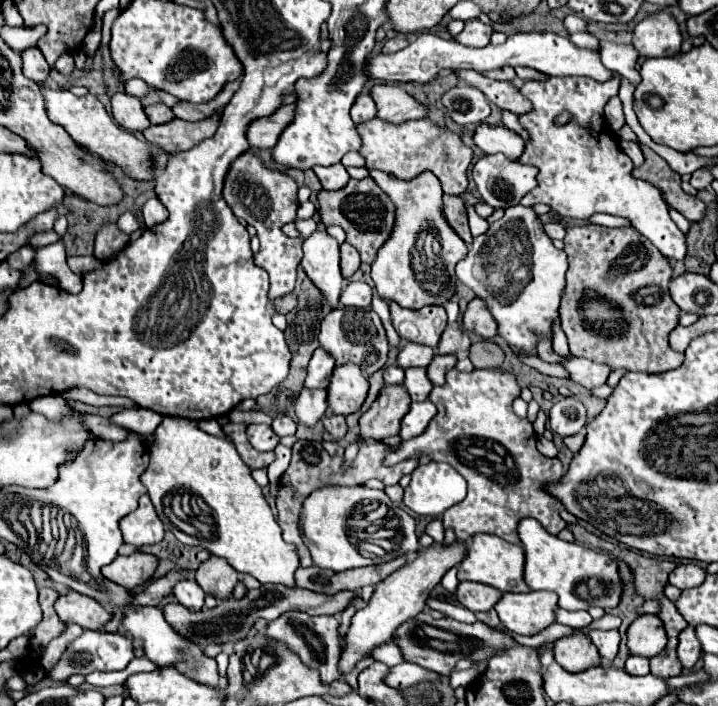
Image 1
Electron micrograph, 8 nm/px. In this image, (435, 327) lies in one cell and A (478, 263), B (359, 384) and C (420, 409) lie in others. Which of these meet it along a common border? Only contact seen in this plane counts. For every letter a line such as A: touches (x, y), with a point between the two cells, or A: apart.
A: apart
B: apart
C: apart

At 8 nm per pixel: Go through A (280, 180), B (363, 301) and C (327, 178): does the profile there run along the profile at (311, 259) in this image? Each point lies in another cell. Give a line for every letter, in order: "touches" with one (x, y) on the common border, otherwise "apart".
A: touches (302, 252)
B: touches (340, 294)
C: apart

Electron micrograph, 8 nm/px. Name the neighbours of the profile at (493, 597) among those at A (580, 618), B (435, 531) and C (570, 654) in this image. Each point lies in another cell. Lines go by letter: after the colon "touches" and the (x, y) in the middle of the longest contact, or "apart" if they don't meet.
A: apart
B: apart
C: apart

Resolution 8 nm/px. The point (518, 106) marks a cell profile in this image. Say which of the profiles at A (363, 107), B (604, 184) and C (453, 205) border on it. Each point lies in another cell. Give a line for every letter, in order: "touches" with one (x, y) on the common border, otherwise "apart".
A: apart
B: touches (529, 103)
C: apart

